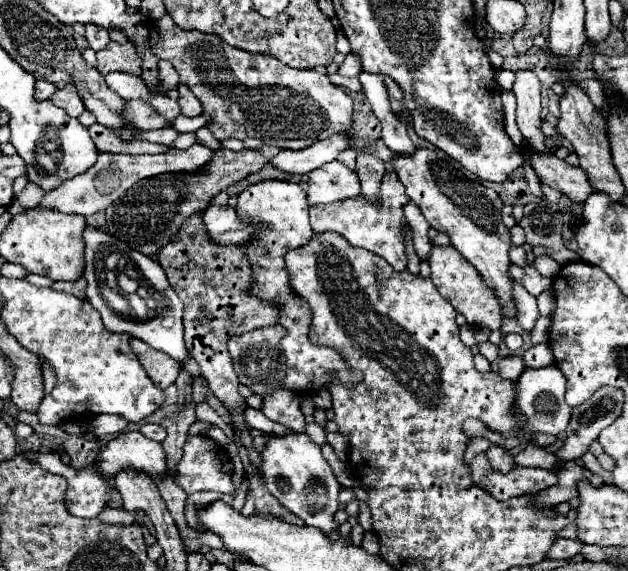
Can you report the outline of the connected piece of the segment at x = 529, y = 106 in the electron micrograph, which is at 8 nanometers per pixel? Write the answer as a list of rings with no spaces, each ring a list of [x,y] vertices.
[[[517,71],[513,93],[517,97],[517,125],[533,153],[553,153],[541,131],[541,91],[533,71]]]

